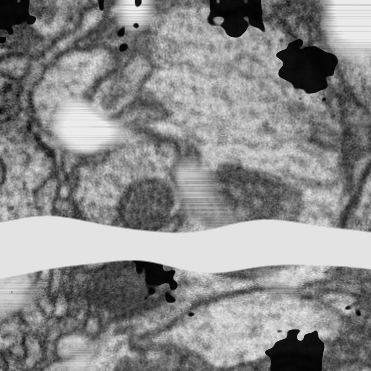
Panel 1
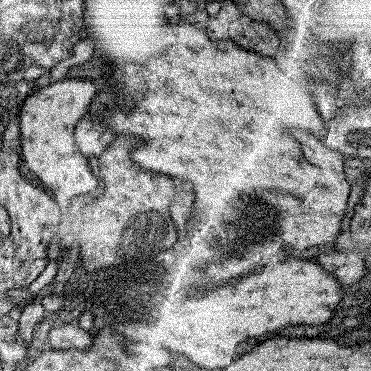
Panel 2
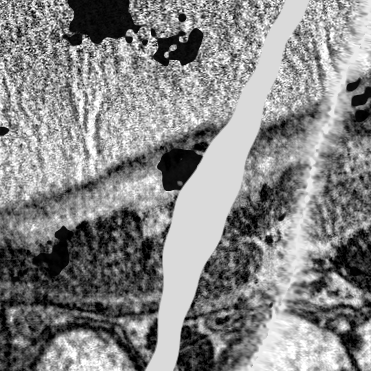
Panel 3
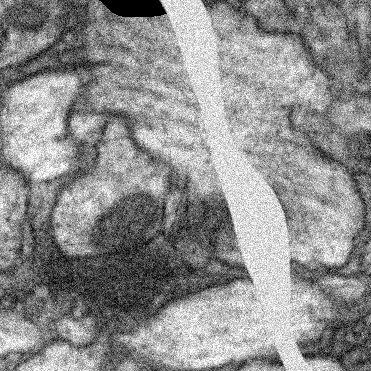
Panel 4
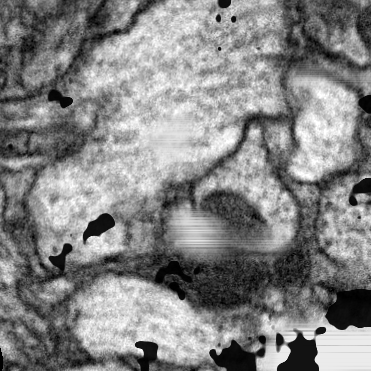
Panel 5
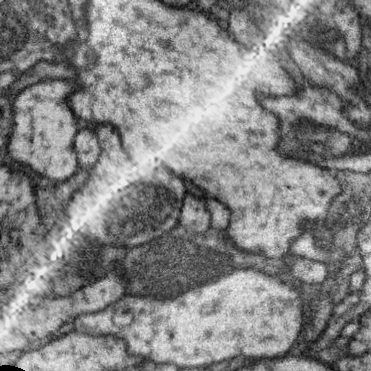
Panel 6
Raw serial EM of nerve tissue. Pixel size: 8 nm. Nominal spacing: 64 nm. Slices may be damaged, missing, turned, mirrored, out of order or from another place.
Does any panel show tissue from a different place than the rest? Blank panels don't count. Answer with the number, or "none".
3

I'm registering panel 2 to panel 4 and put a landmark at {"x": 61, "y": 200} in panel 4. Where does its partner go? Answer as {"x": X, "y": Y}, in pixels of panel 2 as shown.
{"x": 86, "y": 219}

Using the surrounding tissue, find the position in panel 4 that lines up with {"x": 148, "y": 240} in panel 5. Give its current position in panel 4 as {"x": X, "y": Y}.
{"x": 195, "y": 247}

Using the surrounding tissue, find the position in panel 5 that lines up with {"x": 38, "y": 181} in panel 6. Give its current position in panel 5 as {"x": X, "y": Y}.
{"x": 327, "y": 186}

